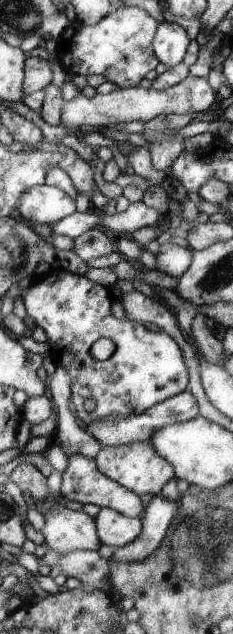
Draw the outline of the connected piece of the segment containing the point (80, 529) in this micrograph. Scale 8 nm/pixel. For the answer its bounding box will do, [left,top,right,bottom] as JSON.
[45,507,102,555]

